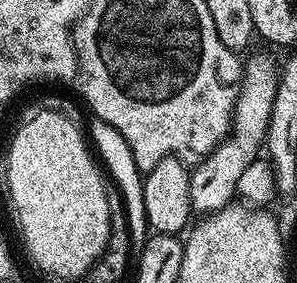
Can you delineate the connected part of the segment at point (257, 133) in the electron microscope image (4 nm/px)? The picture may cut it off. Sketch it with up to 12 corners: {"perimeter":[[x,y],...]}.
{"perimeter":[[245,59],[232,132],[190,170],[190,208],[205,216],[235,201],[259,157],[279,71]]}

